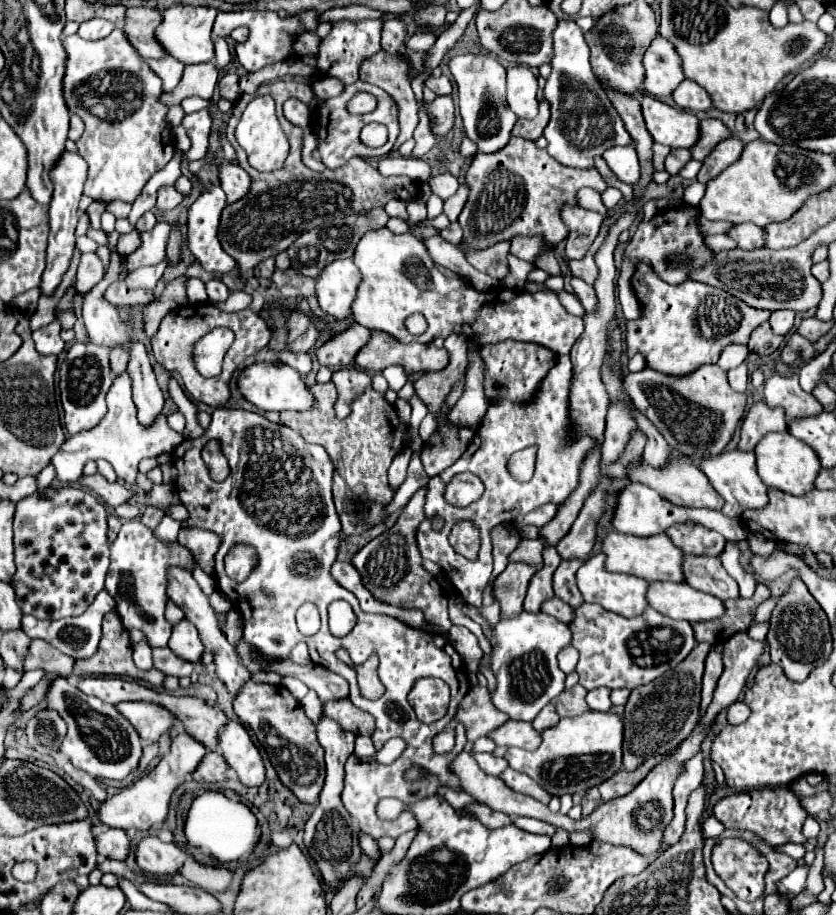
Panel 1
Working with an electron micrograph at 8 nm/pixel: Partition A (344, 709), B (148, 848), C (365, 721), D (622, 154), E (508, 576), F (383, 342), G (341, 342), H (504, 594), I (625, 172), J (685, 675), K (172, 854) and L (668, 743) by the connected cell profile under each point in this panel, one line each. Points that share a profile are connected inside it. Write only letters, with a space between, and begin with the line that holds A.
A C
B K
D I
E H
F
G
J L

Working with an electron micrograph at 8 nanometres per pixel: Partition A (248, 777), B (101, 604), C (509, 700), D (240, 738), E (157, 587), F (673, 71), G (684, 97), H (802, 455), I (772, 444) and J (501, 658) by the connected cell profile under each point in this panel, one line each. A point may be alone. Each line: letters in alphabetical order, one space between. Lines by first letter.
A D
B
C J
E
F
G
H I

